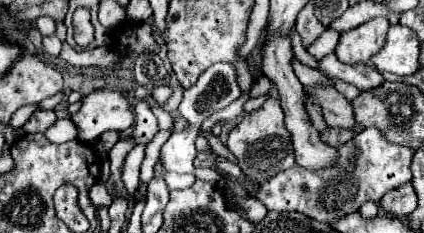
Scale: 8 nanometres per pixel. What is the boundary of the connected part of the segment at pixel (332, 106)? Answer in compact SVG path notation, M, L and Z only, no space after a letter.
M304 88L306 98L310 94L318 96L318 102L322 106L322 114L328 122L328 126L344 128L344 130L360 130L358 122L354 122L354 106L350 106L350 100L346 100L340 92L334 88Z

